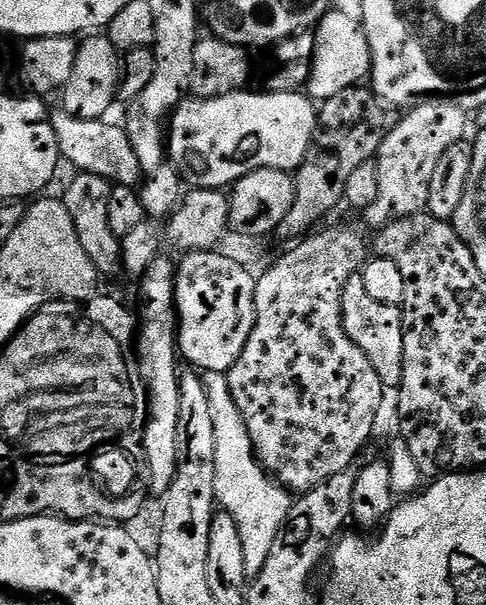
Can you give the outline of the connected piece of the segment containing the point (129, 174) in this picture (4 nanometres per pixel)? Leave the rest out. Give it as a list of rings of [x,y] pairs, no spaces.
[[[61,110],[50,112],[50,125],[56,134],[58,154],[78,172],[96,174],[110,181],[114,186],[138,188],[144,177],[140,158],[136,158],[136,150],[132,150],[132,142],[128,138],[125,127],[121,123],[109,124],[109,119],[85,120]]]

